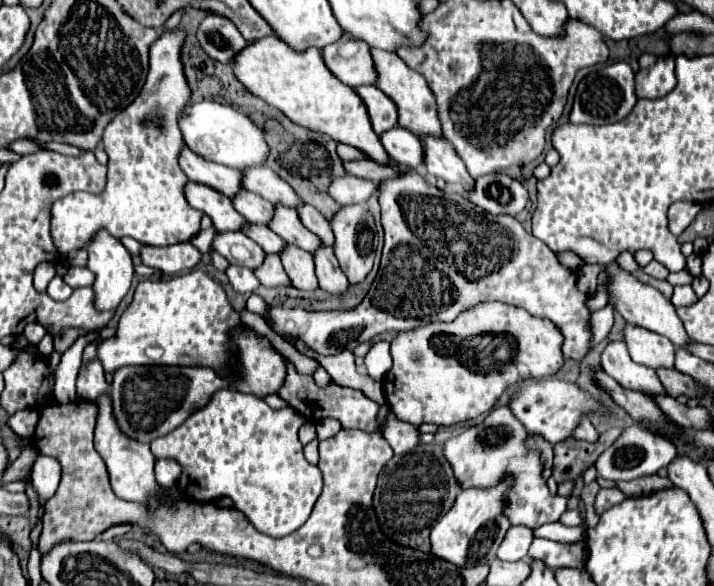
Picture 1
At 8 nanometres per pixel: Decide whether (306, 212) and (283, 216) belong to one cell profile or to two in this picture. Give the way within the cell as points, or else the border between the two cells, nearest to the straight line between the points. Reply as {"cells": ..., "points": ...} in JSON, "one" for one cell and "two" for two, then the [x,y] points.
{"cells":"two","points":[[297,210],[302,225],[314,233],[314,235],[317,235],[321,244]]}

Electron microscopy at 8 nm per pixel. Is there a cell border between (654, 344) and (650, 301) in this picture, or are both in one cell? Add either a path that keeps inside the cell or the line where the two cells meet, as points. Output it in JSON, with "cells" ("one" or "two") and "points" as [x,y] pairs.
{"cells":"two","points":[[626,324],[644,328],[653,334],[663,335],[669,339],[669,342],[673,343],[677,350]]}

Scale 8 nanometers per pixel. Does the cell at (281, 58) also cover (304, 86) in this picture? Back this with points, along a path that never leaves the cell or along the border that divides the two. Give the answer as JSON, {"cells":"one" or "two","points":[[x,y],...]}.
{"cells":"one","points":[[295,73]]}

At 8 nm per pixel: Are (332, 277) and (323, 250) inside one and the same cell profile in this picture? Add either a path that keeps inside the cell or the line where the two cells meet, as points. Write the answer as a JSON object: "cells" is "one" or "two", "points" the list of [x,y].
{"cells":"one","points":[[331,277]]}

